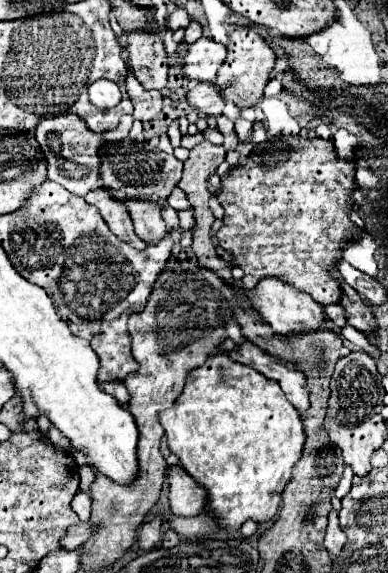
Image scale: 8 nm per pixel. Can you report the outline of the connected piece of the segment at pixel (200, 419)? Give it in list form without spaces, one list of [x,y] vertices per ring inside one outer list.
[[[222,352],[214,354],[204,366],[190,372],[174,406],[160,414],[160,424],[166,432],[168,448],[180,458],[180,466],[206,490],[208,502],[204,510],[214,514],[220,530],[234,534],[246,520],[264,524],[278,514],[282,492],[292,480],[292,468],[302,456],[306,438],[302,418],[286,400],[278,382],[268,380],[250,366],[230,360]]]

